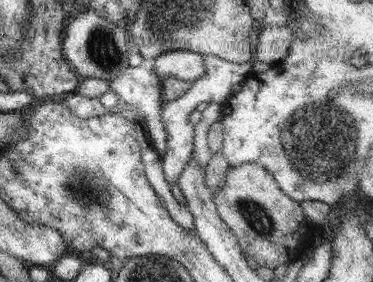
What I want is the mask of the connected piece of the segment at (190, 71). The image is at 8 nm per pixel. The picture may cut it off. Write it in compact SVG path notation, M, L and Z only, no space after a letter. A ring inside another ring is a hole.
M172 51L151 60L150 68L163 79L165 77L177 77L182 80L195 81L205 76L205 58L200 53L190 51Z

